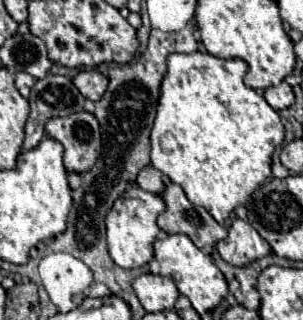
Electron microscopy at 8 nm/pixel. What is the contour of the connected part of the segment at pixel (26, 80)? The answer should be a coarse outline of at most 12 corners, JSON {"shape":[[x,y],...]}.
{"shape":[[28,72],[16,74],[18,92],[28,98],[34,78]]}

